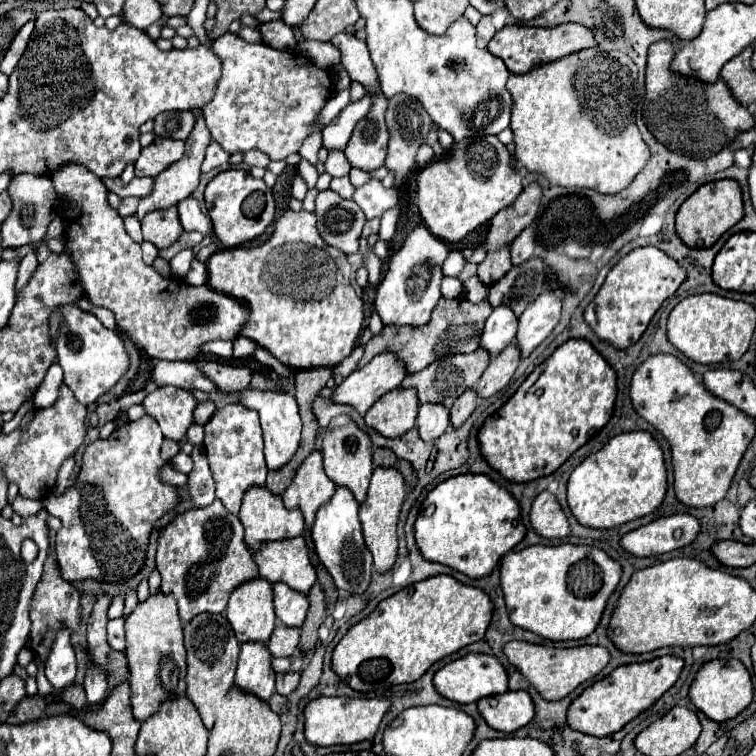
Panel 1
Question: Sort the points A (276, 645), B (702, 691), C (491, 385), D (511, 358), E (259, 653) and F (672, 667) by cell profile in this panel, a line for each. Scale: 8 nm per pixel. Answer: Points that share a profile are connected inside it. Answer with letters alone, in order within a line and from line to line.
A
B
C D
E
F

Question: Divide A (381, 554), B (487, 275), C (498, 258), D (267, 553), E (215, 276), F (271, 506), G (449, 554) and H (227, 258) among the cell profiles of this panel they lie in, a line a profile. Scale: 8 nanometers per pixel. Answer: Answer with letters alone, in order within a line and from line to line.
A
B C
D
E H
F
G

